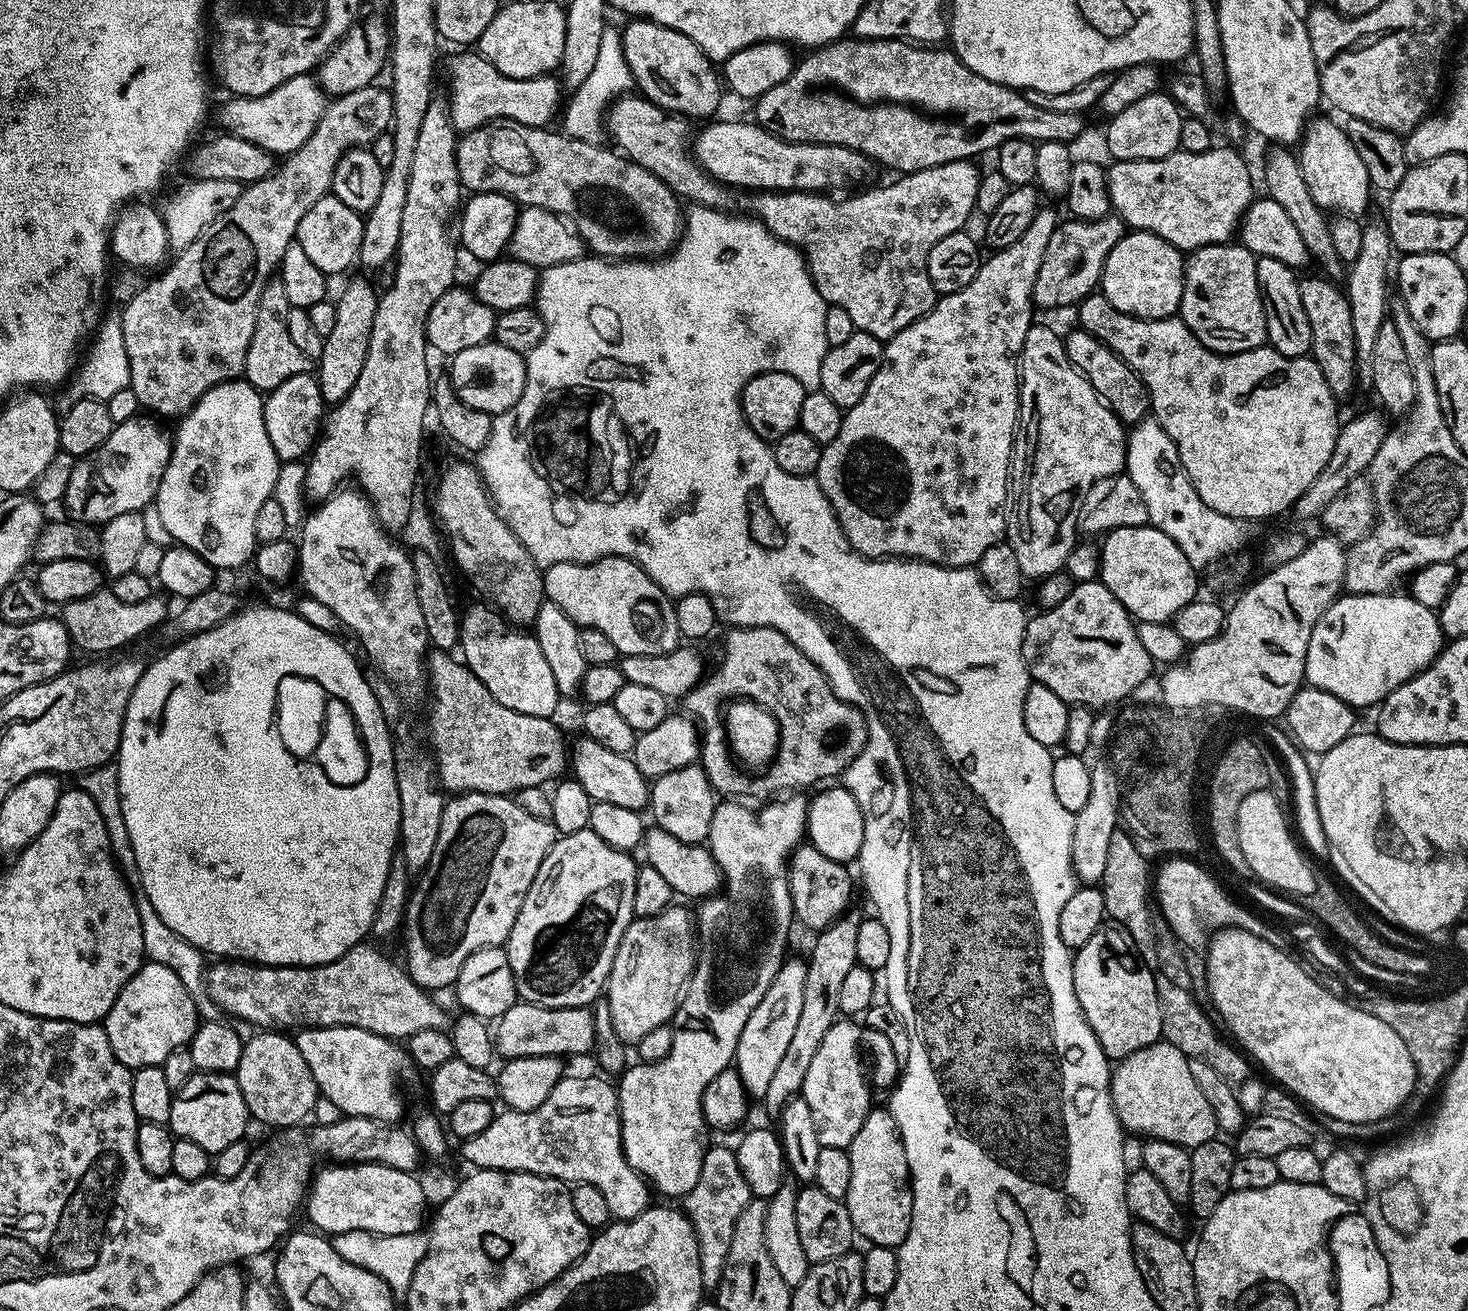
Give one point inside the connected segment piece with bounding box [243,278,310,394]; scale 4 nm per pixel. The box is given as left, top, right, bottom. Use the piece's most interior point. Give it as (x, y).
(272, 359)

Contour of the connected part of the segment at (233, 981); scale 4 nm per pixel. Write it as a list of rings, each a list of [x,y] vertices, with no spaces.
[[[361,942],[356,944],[350,950],[346,950],[346,954],[342,954],[342,958],[338,958],[334,962],[326,962],[325,964],[316,964],[313,968],[274,968],[266,964],[254,964],[243,960],[224,960],[216,962],[216,964],[207,969],[206,979],[208,982],[208,993],[212,1001],[221,1008],[229,1017],[237,1016],[240,1020],[245,1020],[248,1024],[257,1024],[255,1027],[260,1030],[299,1030],[302,1028],[333,1028],[334,1026],[346,1026],[347,1028],[361,1028],[362,1030],[370,1030],[379,1036],[386,1036],[393,1042],[407,1041],[409,1036],[418,1034],[418,1030],[426,1030],[427,1028],[443,1028],[447,1029],[450,1024],[450,1016],[443,1012],[434,1001],[431,1000],[429,993],[425,989],[419,988],[416,983],[408,976],[407,971],[399,963],[391,964],[378,949],[375,943]]]

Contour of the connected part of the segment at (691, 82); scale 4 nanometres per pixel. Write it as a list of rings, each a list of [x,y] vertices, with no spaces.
[[[643,18],[631,19],[628,23],[621,31],[624,57],[644,98],[686,118],[713,117],[710,115],[719,108],[724,91],[719,71],[714,70],[715,63],[680,31]]]

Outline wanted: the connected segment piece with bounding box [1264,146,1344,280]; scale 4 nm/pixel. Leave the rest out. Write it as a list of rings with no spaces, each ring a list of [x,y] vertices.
[[[1275,147],[1274,151],[1269,154],[1266,160],[1264,180],[1266,182],[1266,188],[1268,190],[1267,195],[1269,196],[1269,199],[1278,202],[1278,204],[1282,206],[1286,214],[1289,215],[1290,222],[1293,222],[1294,226],[1297,227],[1303,242],[1306,244],[1309,257],[1313,261],[1318,260],[1319,264],[1324,268],[1322,269],[1323,273],[1329,279],[1338,280],[1338,277],[1340,277],[1341,279],[1344,274],[1344,265],[1338,258],[1338,254],[1335,253],[1335,249],[1331,241],[1331,235],[1329,232],[1331,223],[1329,222],[1327,215],[1323,212],[1323,209],[1320,209],[1319,206],[1317,206],[1317,203],[1314,202],[1313,198],[1311,197],[1310,190],[1307,189],[1306,180],[1302,177],[1300,162],[1297,158],[1297,155],[1293,151],[1290,151],[1285,147]]]

